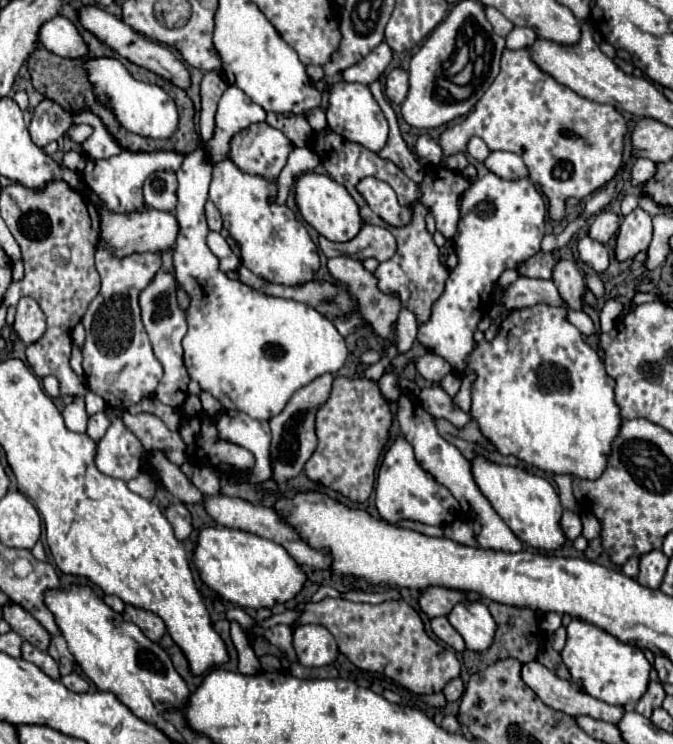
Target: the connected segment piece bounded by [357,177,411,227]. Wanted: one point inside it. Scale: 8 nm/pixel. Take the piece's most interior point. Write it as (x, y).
(381, 198)

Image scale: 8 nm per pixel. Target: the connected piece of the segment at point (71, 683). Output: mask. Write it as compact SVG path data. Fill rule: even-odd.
M69 673L65 677L61 677L61 683L69 689L69 691L75 691L75 693L87 693L89 691L89 683L77 675L77 673Z

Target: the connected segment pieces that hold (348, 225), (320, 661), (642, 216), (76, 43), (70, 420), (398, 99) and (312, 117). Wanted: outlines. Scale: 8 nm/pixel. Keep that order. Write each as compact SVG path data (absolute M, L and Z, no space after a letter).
M303 173L297 179L295 185L295 201L299 207L299 213L303 215L303 219L323 237L327 237L329 241L335 243L345 243L351 241L363 227L363 219L359 215L359 207L353 201L353 197L349 195L349 191L339 185L337 181L333 181L327 175L317 175L317 173Z
M299 625L293 633L297 659L305 667L323 667L337 659L337 643L321 625Z
M641 207L633 209L623 219L617 235L617 247L615 247L617 259L625 261L635 257L639 251L647 251L651 237L653 237L653 217Z
M57 15L41 25L39 43L59 57L83 59L87 53L87 45L83 43L79 31L63 15Z
M75 397L75 401L65 407L63 419L65 419L65 427L69 431L75 431L75 433L87 431L87 413L85 413L83 397Z
M393 69L385 79L385 95L391 103L401 105L409 91L409 73L405 69Z
M321 107L311 109L311 111L307 113L307 121L309 121L309 125L311 125L313 129L325 129L325 127L327 127L327 125L325 125L325 113L323 113Z

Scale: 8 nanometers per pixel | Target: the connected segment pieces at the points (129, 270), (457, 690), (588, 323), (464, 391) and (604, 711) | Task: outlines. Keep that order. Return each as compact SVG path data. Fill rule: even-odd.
M99 243L95 255L95 267L101 275L101 291L87 309L83 325L87 331L83 347L83 369L87 385L93 393L105 399L113 409L129 409L137 405L143 397L153 395L163 367L155 359L149 337L143 329L139 315L139 293L149 285L155 273L161 267L161 255L141 253L133 257L123 257L121 261L113 257L111 249L105 243Z
M457 677L457 679L453 679L453 681L449 681L447 685L445 685L445 689L443 689L443 693L445 693L445 697L447 697L447 702L454 702L463 695L463 681Z
M569 309L569 315L567 315L567 317L569 317L569 321L571 321L583 335L595 335L595 333L597 333L591 317L589 317L585 311L573 311L573 309Z
M469 374L463 377L459 392L453 397L453 404L469 412L471 407L471 385L475 380L475 374Z
M537 660L523 664L521 675L523 675L523 681L541 697L541 701L545 701L545 705L549 705L549 707L553 707L557 711L563 711L563 713L573 715L573 717L587 715L587 717L593 717L593 719L599 719L599 721L607 721L607 723L615 723L615 725L623 719L623 713L625 713L623 707L613 707L613 705L607 705L607 703L587 695L585 691L573 687L569 681L559 679L555 673L551 673L550 670Z

